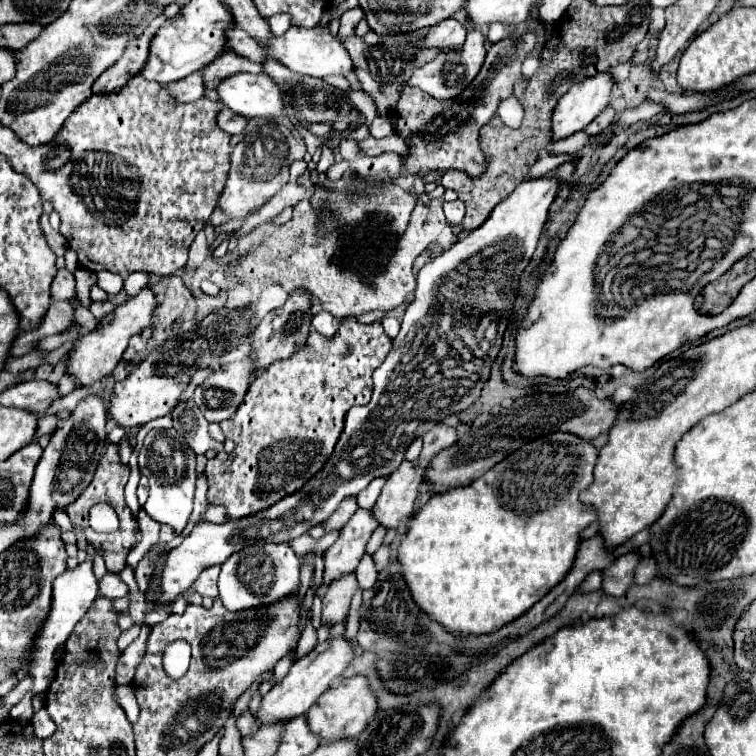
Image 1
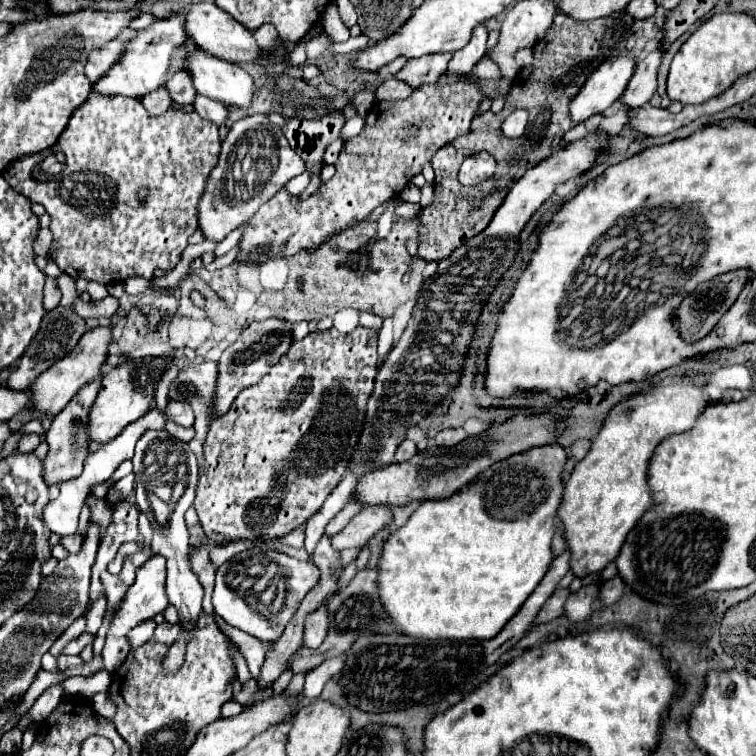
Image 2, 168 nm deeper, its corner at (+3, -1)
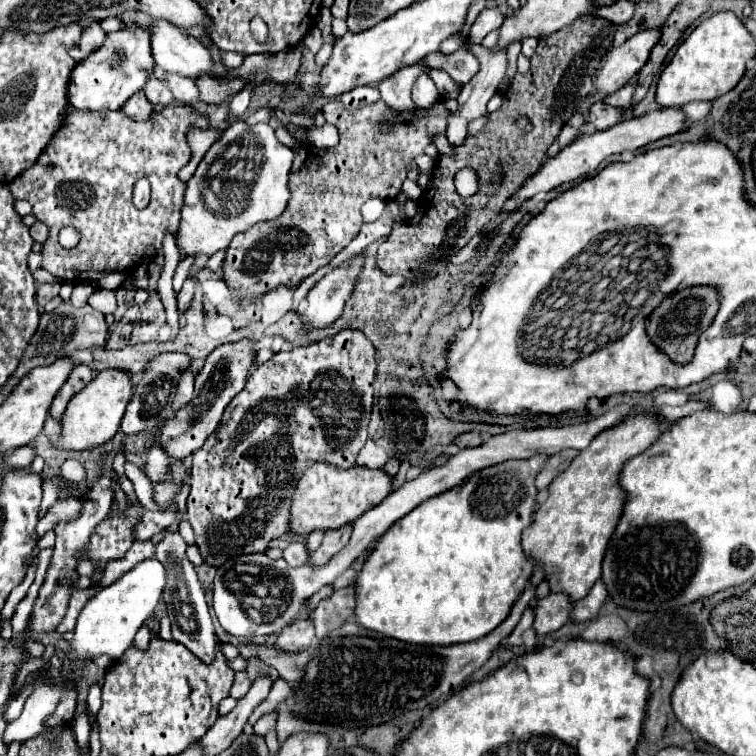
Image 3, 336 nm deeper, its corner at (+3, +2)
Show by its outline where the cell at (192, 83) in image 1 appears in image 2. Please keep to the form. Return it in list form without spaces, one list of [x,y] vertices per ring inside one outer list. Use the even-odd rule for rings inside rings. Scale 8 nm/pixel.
[[[162,86],[162,88],[158,88],[158,90],[154,90],[154,92],[146,94],[146,96],[142,96],[142,104],[144,104],[144,108],[148,110],[150,116],[160,116],[166,110],[170,110],[174,102],[172,102],[172,98],[168,94],[168,88]]]

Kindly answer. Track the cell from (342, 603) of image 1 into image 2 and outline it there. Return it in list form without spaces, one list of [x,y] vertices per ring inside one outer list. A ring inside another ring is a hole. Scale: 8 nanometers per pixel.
[[[322,604],[318,610],[314,610],[308,618],[306,618],[306,626],[304,626],[304,646],[308,648],[318,648],[322,644],[322,640],[326,638],[326,628],[328,628],[328,616],[326,616],[326,604]]]

